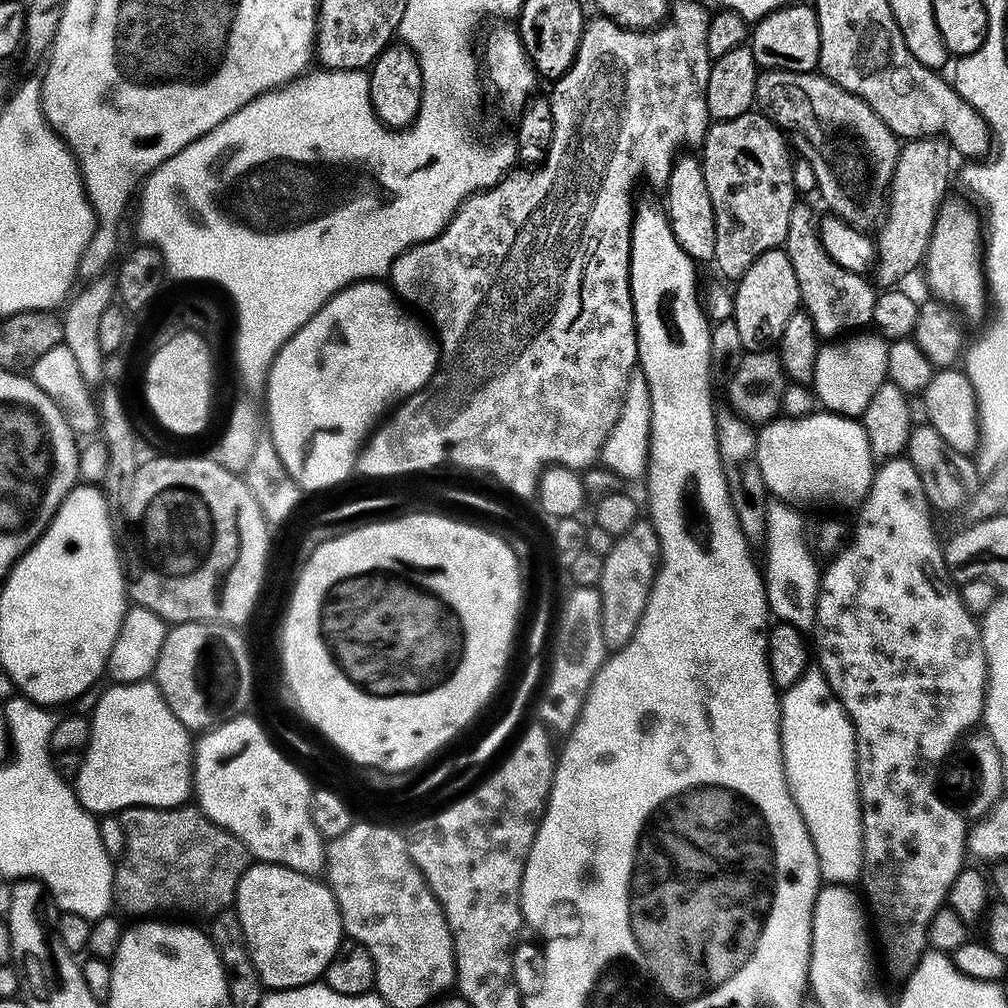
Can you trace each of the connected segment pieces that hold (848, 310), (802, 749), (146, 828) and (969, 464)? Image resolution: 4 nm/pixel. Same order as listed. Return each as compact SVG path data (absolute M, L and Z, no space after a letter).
M797 202L788 215L788 236L782 247L788 253L790 266L798 278L803 311L814 322L817 336L840 338L867 329L872 324L877 289L872 289L861 273L846 270L830 258L824 248L821 229L816 229L816 216L804 202Z
M809 670L798 682L783 689L780 741L788 788L810 830L821 877L845 886L859 881L864 866L864 835L860 825L860 792L856 788L856 735L823 672Z
M138 805L135 808L122 809L118 813L122 822L122 830L126 834L126 846L123 856L119 857L114 868L112 877L112 891L115 903L124 912L129 912L132 918L152 918L157 914L172 914L168 912L189 912L192 916L205 916L211 918L233 907L238 890L238 882L242 878L244 871L248 869L250 863L250 853L244 844L234 834L230 834L222 826L218 826L210 818L206 818L204 813L195 806L181 806L177 808L148 808L146 805Z
M929 423L913 427L908 439L906 458L914 470L918 470L918 478L922 478L922 490L929 505L936 510L963 509L982 479L977 461L969 453L954 450L954 446L950 446L950 442L946 442L946 438L942 438L942 434L938 434L938 430L934 430Z

